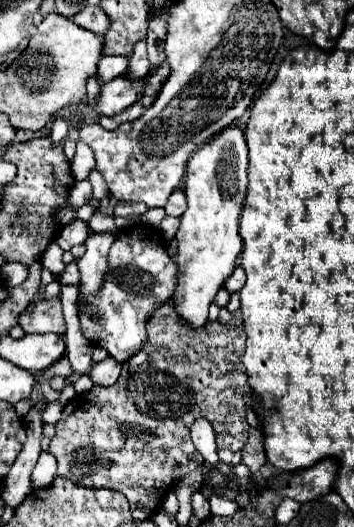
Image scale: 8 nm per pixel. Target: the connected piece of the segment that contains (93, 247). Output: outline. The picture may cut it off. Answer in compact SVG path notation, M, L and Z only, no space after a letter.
M91 233L85 241L85 255L77 261L81 271L81 295L93 295L99 291L107 273L107 251L117 239L115 233Z

